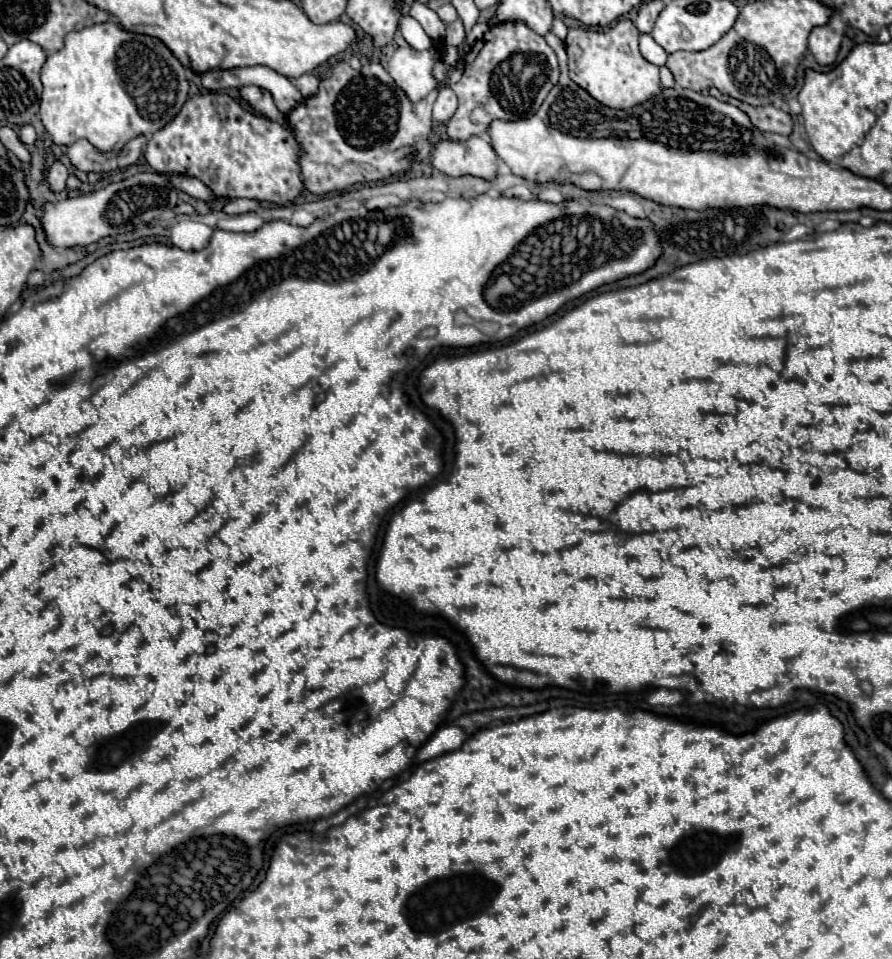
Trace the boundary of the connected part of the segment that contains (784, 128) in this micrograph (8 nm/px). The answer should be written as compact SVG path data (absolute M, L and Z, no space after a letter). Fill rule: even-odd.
M711 88L709 90L711 96L715 96L717 100L723 100L723 102L729 102L733 106L737 106L739 110L743 110L751 124L759 130L771 130L771 132L777 132L777 134L783 134L783 136L789 136L791 130L793 130L793 122L791 122L791 116L779 108L773 108L773 106L749 106L745 102L739 102L735 98L729 98L729 96L723 96L717 88Z

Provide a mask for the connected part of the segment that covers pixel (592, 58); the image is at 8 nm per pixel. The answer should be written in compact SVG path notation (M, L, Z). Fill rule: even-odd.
M623 16L609 28L569 28L565 38L569 78L609 108L631 108L659 92L659 68L639 52L639 30Z

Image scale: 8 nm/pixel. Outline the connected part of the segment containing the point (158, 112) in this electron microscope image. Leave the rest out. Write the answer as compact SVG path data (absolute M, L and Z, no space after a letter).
M115 20L69 32L63 48L47 56L41 68L41 84L43 94L39 102L39 114L53 142L69 146L79 138L87 138L101 152L123 148L131 136L149 136L157 132L179 112L189 94L185 70L163 42L151 36L125 32Z

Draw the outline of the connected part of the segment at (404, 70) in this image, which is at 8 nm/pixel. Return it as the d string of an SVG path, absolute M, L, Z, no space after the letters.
M431 40L431 48L423 52L413 50L411 46L399 46L389 58L387 70L391 68L391 78L403 88L407 98L417 102L441 84L433 76L437 60L441 60L441 44L435 40Z

